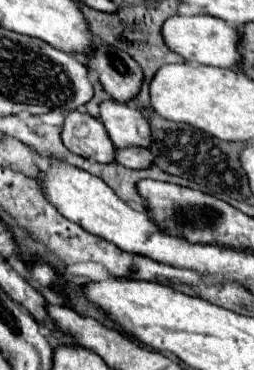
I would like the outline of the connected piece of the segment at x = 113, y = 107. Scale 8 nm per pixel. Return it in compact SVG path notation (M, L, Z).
M116 100L102 102L100 122L106 126L116 148L150 148L150 126L136 108Z

